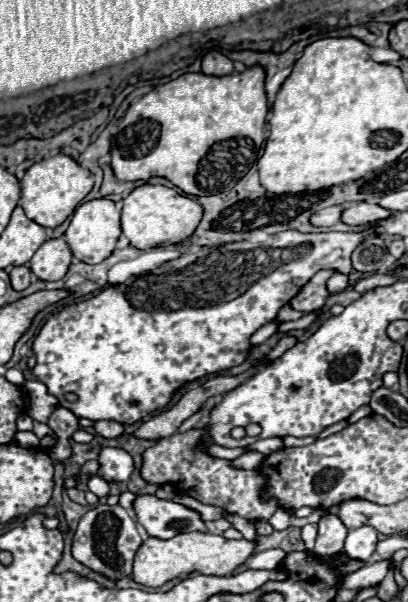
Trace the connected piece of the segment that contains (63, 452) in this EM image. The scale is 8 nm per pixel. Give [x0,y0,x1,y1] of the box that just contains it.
[50,440,72,462]

